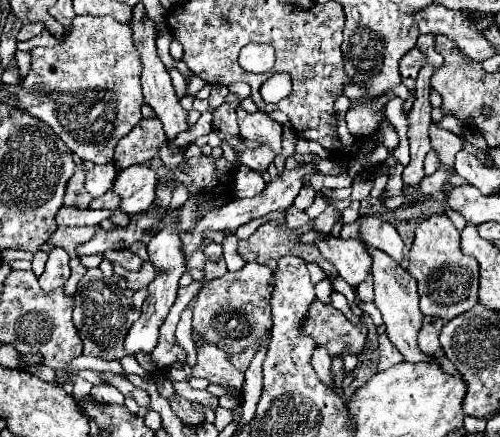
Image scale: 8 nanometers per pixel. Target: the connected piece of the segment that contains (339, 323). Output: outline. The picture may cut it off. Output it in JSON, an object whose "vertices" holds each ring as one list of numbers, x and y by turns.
{"vertices":[[314,301,302,329,306,335,312,335,316,345,328,347,330,355,340,355,344,347,350,347,354,355,360,355,366,343,366,325,352,325,344,313,322,301]]}

